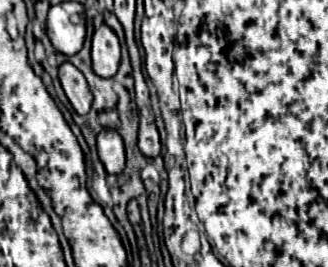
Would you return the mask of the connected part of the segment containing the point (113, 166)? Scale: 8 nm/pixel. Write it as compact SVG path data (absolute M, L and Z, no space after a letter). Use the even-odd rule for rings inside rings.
M101 129L97 135L97 153L107 173L121 173L125 167L125 149L123 139L115 129Z

